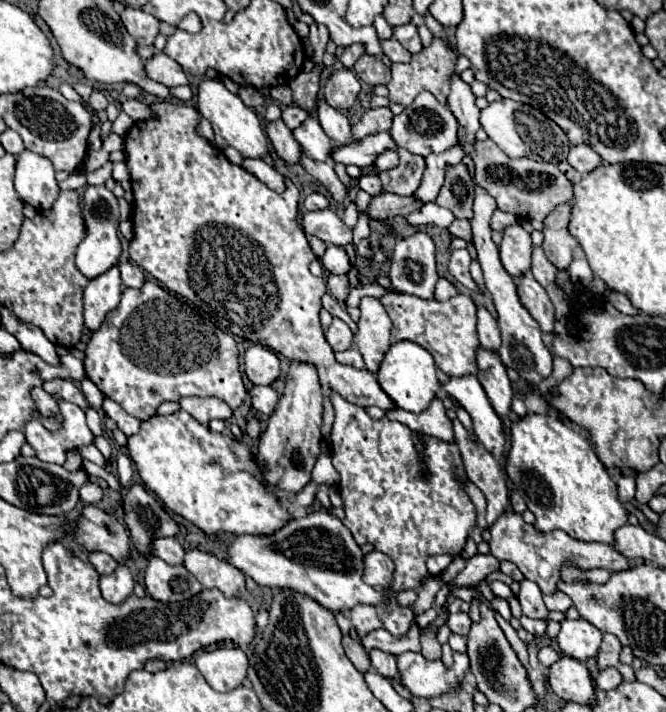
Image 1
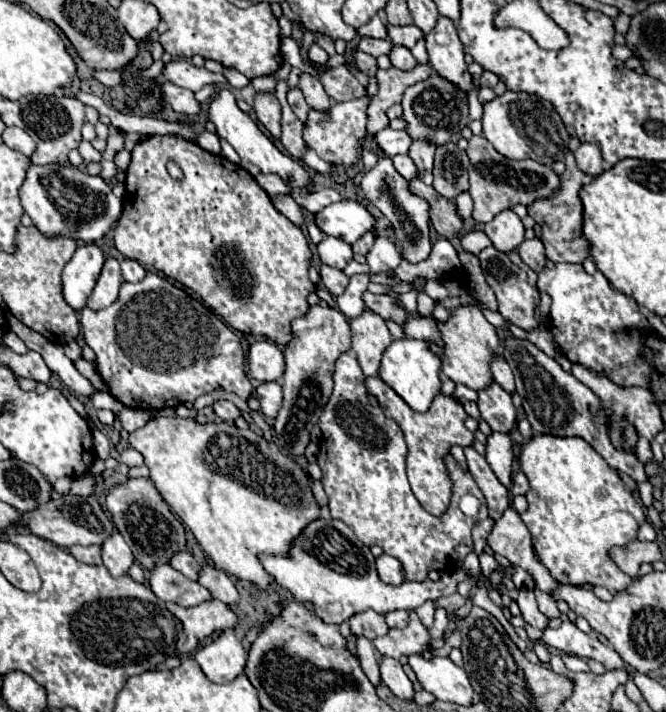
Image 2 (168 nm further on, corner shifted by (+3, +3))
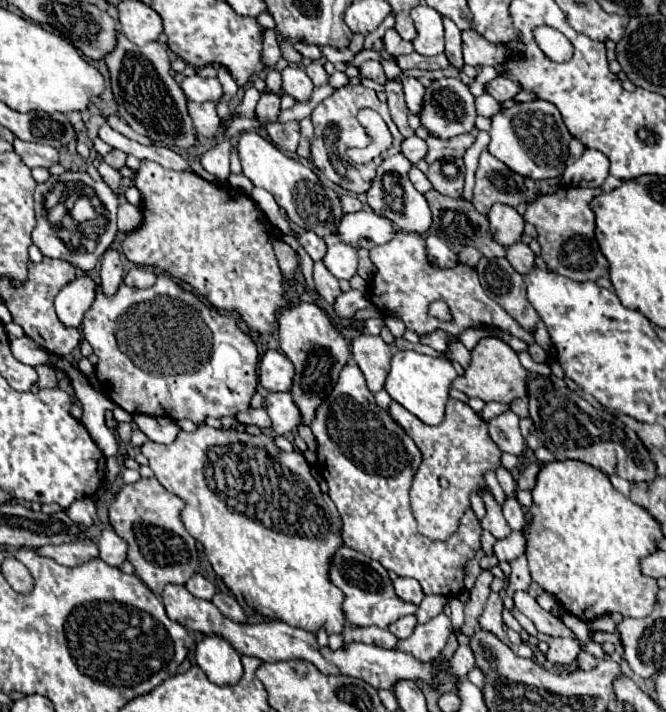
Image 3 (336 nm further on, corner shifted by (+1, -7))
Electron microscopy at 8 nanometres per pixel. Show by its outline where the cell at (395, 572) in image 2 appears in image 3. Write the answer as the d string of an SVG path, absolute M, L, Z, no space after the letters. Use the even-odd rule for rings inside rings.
M397 577L393 583L395 583L395 593L397 593L403 601L409 601L409 603L415 603L415 605L421 603L421 599L423 599L423 589L421 589L421 585L419 585L415 579Z

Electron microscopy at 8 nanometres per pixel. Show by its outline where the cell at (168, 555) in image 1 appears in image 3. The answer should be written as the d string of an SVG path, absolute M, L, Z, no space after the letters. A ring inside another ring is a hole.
M193 575L187 583L185 583L185 587L195 595L195 597L199 597L199 599L205 599L205 601L211 601L213 599L213 595L215 595L215 587L213 587L213 583L209 583L203 575Z

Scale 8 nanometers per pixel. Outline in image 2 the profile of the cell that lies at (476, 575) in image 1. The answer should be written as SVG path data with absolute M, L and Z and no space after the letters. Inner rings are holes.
M319 517L311 521L291 543L287 555L259 555L259 561L279 587L287 589L297 601L311 607L325 623L337 625L369 607L381 615L395 609L417 609L429 599L435 601L439 597L453 595L457 585L471 577L467 571L457 567L455 571L443 573L439 581L425 579L415 583L405 581L397 587L387 585L377 575L375 557L369 547L355 537L351 527L333 517Z

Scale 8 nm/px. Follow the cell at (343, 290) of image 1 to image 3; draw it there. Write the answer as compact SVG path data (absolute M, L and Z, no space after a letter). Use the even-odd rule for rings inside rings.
M317 261L313 267L313 281L317 287L317 293L321 295L321 299L325 299L327 303L333 303L333 299L337 295L341 295L339 289L339 281L327 271L327 267L323 265L323 261Z

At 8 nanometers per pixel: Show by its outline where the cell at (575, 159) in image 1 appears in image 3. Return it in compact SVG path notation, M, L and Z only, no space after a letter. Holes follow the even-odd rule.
M585 149L565 171L563 181L571 187L601 187L609 175L609 159L597 149Z

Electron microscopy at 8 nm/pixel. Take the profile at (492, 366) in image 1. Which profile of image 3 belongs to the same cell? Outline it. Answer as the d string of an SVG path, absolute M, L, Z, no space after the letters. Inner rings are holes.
M507 411L507 413L487 421L487 425L489 425L491 439L497 443L497 447L501 451L507 451L511 455L523 453L525 439L519 429L519 419L517 419L517 415L513 415L513 411Z

